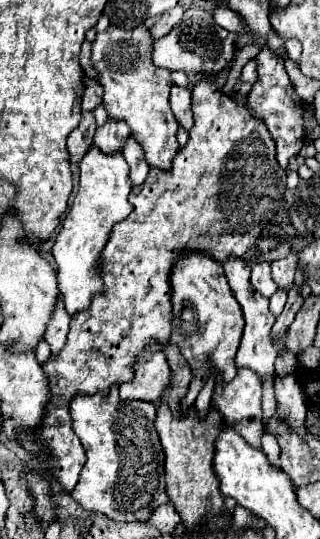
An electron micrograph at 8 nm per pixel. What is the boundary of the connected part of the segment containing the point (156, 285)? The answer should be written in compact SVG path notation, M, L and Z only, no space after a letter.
M200 78L200 80L194 80L192 82L192 108L194 108L194 126L190 128L190 138L186 142L186 146L182 146L176 154L176 158L172 160L172 168L170 170L156 170L156 168L150 168L148 172L148 178L144 180L142 186L134 186L132 188L132 194L130 194L130 202L134 206L132 214L128 218L124 218L124 222L118 222L114 228L112 228L112 234L104 246L104 254L100 256L100 270L104 270L104 294L100 298L94 298L92 300L92 306L88 306L88 310L82 310L80 314L76 314L76 318L70 320L70 332L68 332L68 342L64 344L64 350L56 356L50 356L50 360L42 366L42 370L46 372L46 376L50 376L50 394L52 398L48 400L48 406L46 406L46 412L44 412L44 424L40 424L40 430L36 430L36 434L24 434L24 438L20 438L20 446L36 456L40 462L42 462L42 468L46 472L52 474L52 478L56 478L60 482L60 486L66 490L66 492L72 492L76 482L78 482L78 476L80 476L80 470L84 466L84 448L80 446L80 440L73 432L70 423L69 407L70 400L76 396L76 394L89 394L93 395L103 390L105 395L108 394L110 387L113 384L122 384L126 380L130 380L134 376L134 358L140 354L140 350L160 350L160 346L164 342L168 342L170 338L170 330L172 330L172 302L170 302L170 294L172 294L172 288L170 288L170 268L172 264L176 262L176 258L184 252L184 250L198 250L198 252L204 252L204 254L210 254L212 258L216 258L220 264L226 262L226 258L230 254L246 254L254 244L256 244L256 238L260 236L262 228L266 226L266 218L274 212L278 212L282 206L284 206L284 192L286 192L286 170L280 168L278 160L276 160L276 144L272 140L272 136L268 134L268 128L266 124L256 118L252 114L252 110L246 106L246 102L238 102L236 100L236 92L224 92L220 88L220 84L216 80L210 80L210 78Z

